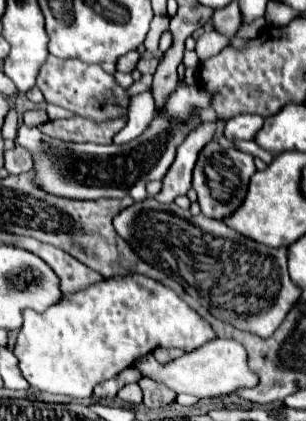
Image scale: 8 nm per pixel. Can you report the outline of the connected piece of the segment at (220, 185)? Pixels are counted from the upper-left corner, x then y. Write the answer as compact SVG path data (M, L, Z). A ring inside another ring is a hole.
M211 141L201 149L197 165L193 169L193 189L197 191L201 213L205 217L223 219L231 215L243 201L249 185L249 177L255 173L255 163L249 153L243 153L239 149L225 149L219 143Z

